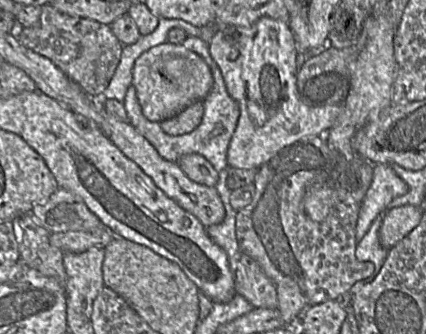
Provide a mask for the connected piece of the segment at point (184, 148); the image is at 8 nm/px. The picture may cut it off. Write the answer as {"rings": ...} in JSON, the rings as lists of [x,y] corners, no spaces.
{"rings":[[[216,21],[203,26],[200,29],[200,37],[188,35],[188,37],[183,41],[182,45],[186,49],[195,52],[204,59],[211,70],[214,82],[210,92],[202,101],[202,120],[193,131],[178,136],[171,136],[165,133],[162,130],[159,122],[150,121],[143,115],[141,106],[136,96],[135,87],[132,85],[126,92],[123,105],[127,113],[128,122],[150,142],[150,144],[157,150],[159,155],[165,160],[178,162],[183,155],[197,153],[204,156],[213,165],[217,172],[223,170],[227,171],[229,168],[227,163],[227,151],[232,135],[236,129],[240,115],[240,109],[238,103],[228,94],[221,71],[212,59],[209,52],[208,43],[219,29]]]}

